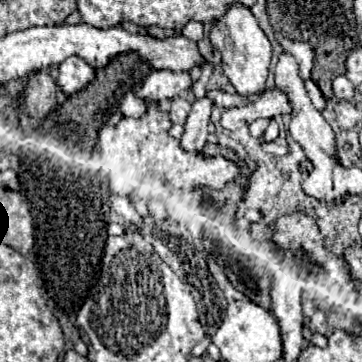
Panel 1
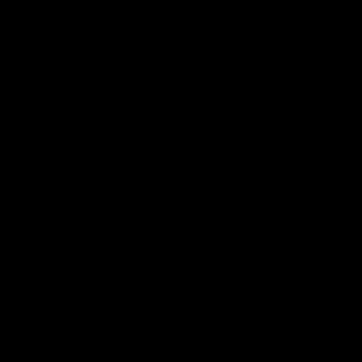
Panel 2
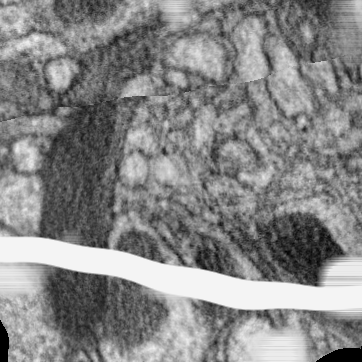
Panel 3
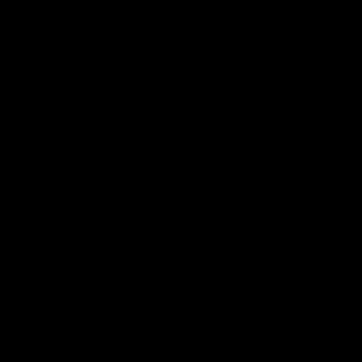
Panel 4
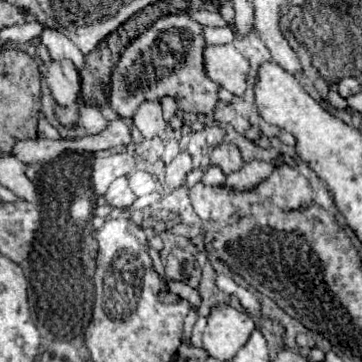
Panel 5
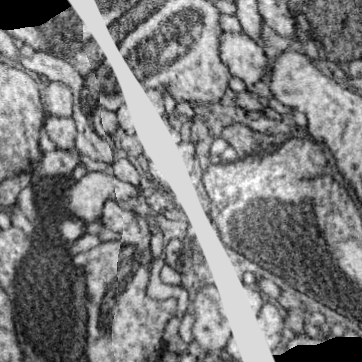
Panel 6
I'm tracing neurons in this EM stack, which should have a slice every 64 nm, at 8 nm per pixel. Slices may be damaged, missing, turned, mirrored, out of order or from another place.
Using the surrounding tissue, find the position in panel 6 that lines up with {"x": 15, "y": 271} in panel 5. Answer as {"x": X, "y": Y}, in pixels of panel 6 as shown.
{"x": 1, "y": 293}

